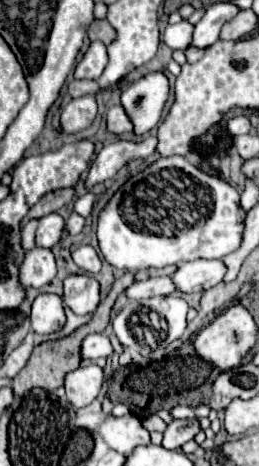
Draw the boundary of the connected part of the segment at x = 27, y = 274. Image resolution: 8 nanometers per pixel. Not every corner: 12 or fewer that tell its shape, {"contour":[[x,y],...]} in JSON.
{"contour":[[30,249],[20,267],[24,287],[56,277],[50,249]]}

